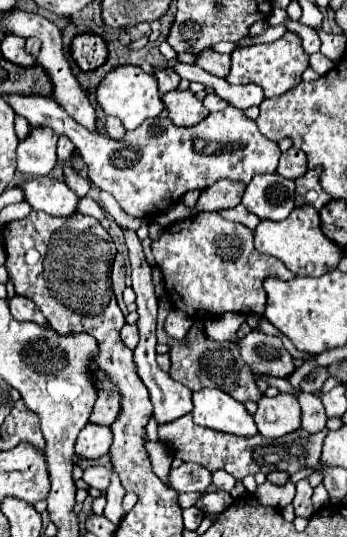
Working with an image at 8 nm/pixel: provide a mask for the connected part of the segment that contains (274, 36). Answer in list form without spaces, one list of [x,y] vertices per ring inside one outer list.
[[[284,24],[275,26],[269,25],[267,30],[261,35],[254,38],[240,40],[238,43],[238,47],[247,47],[258,43],[270,43],[282,37],[282,35],[286,33],[286,31],[288,31],[288,29]]]

